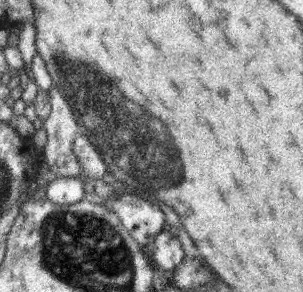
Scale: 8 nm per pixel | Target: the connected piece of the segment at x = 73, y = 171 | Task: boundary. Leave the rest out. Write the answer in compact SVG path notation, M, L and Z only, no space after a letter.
M51 87L51 112L38 125L42 126L47 135L47 143L42 152L42 161L49 165L58 177L76 178L81 173L81 165L73 152L75 137L81 135L69 101L64 94Z

